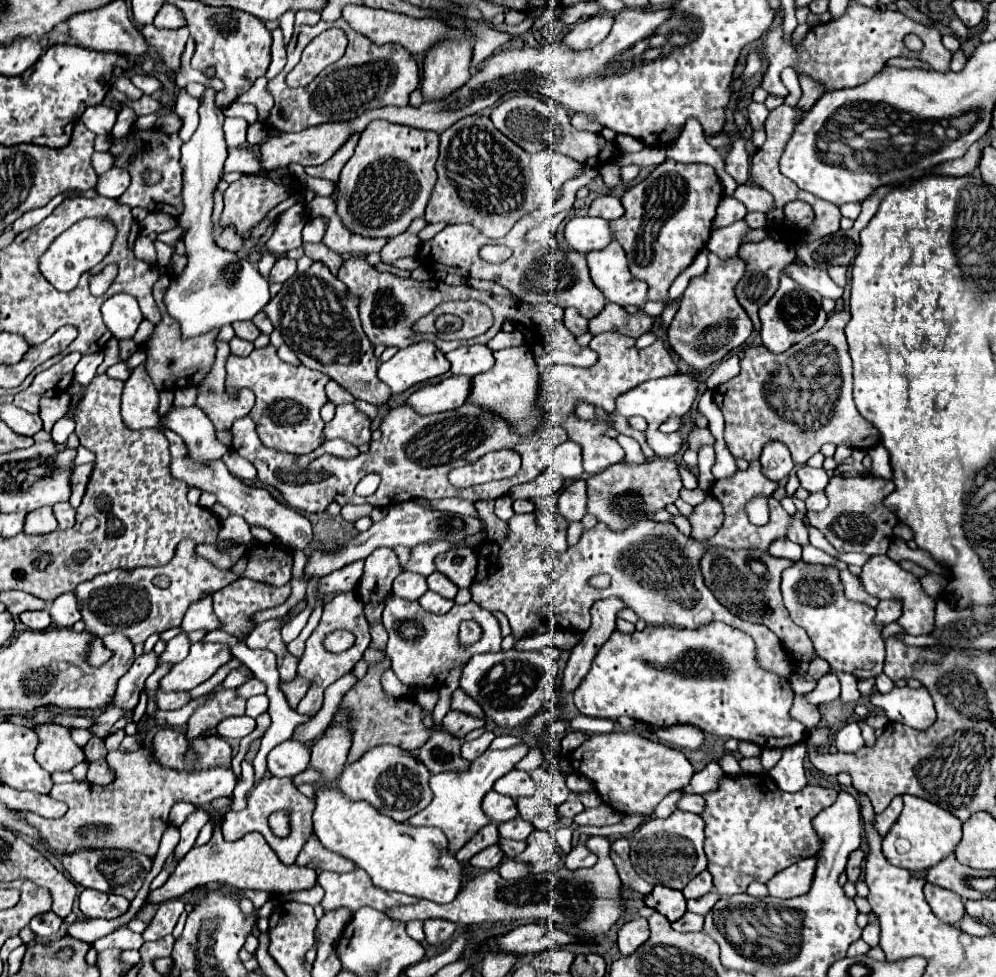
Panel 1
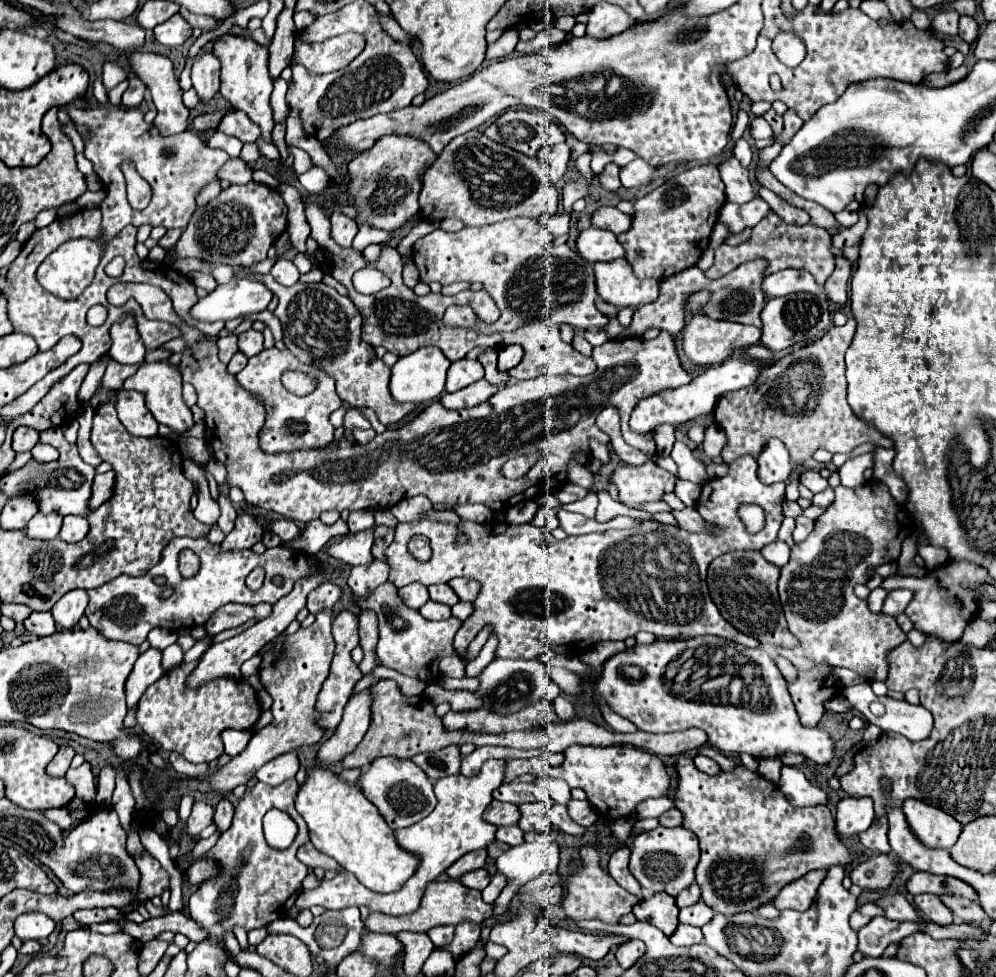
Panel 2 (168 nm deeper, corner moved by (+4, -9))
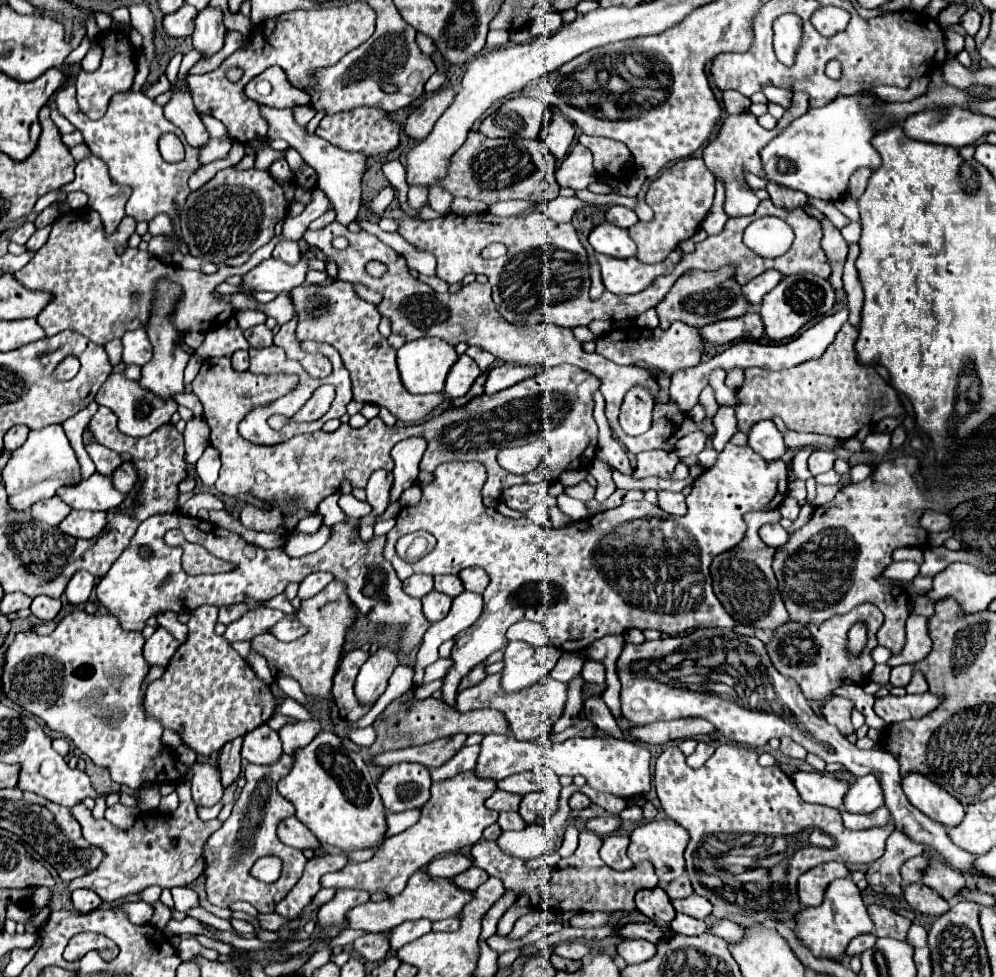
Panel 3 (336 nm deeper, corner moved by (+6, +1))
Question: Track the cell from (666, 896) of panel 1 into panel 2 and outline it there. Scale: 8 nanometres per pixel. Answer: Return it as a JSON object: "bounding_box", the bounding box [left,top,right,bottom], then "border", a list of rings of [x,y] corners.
{"bounding_box":[634,894,678,936],"border":[[[654,894],[648,900],[642,900],[634,906],[634,916],[642,922],[650,922],[670,936],[678,926],[678,906],[668,894]]]}

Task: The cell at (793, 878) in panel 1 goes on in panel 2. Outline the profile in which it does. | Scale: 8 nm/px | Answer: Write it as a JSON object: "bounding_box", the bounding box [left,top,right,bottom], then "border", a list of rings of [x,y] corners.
{"bounding_box":[774,870,826,912],"border":[[[812,870],[808,872],[806,876],[790,882],[786,888],[782,888],[782,892],[776,896],[774,900],[774,906],[778,910],[798,910],[798,912],[804,912],[808,910],[808,906],[814,902],[816,898],[816,892],[818,892],[818,886],[822,884],[826,876],[826,870]]]}

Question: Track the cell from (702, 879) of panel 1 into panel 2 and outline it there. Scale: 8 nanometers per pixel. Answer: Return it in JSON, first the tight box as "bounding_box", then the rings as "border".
{"bounding_box":[676,884,700,908],"border":[[[692,884],[688,886],[686,890],[682,890],[678,896],[676,896],[676,906],[678,908],[686,908],[686,906],[692,906],[700,900],[700,886],[698,884]]]}

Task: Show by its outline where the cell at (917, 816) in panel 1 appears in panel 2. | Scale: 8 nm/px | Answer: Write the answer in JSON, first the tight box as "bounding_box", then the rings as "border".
{"bounding_box":[902,800,962,848],"border":[[[904,800],[902,806],[914,834],[928,848],[952,848],[962,832],[960,822],[940,808],[924,804],[922,800]]]}

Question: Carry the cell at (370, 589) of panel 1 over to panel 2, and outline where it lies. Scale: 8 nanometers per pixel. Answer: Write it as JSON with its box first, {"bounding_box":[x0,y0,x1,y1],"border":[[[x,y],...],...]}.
{"bounding_box":[324,528,374,566],"border":[[[374,528],[346,534],[340,540],[332,542],[328,548],[324,548],[324,554],[350,566],[358,566],[372,562],[372,542],[374,542]]]}

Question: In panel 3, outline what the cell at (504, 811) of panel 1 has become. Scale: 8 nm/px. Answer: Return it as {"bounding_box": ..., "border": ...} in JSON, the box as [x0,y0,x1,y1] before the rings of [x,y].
{"bounding_box":[486,790,522,812],"border":[[[496,790],[496,792],[486,800],[486,806],[488,806],[490,810],[496,810],[496,812],[504,812],[504,810],[518,810],[520,800],[522,800],[522,796],[520,796],[520,794],[510,794],[510,792]]]}

